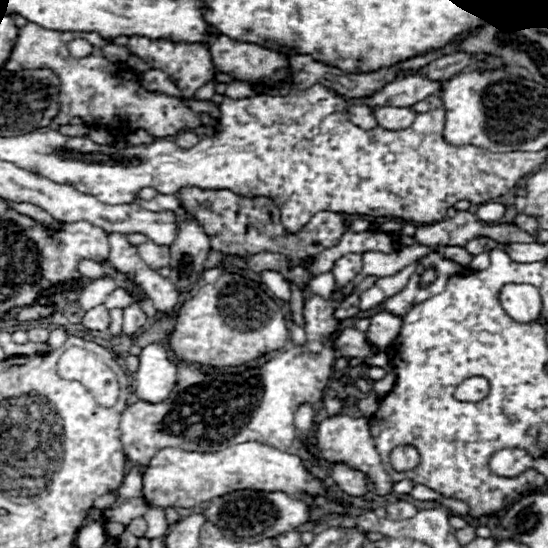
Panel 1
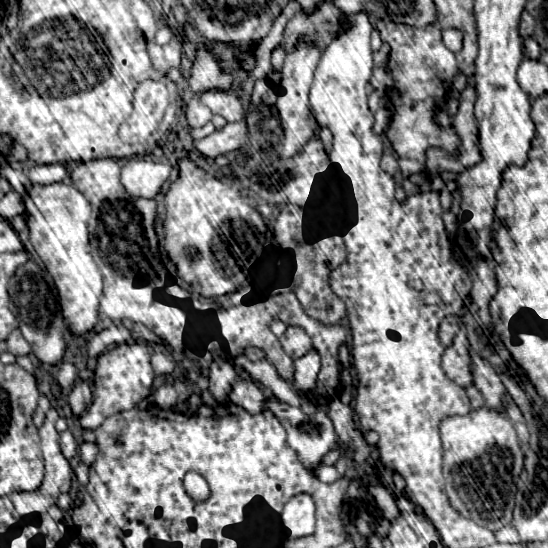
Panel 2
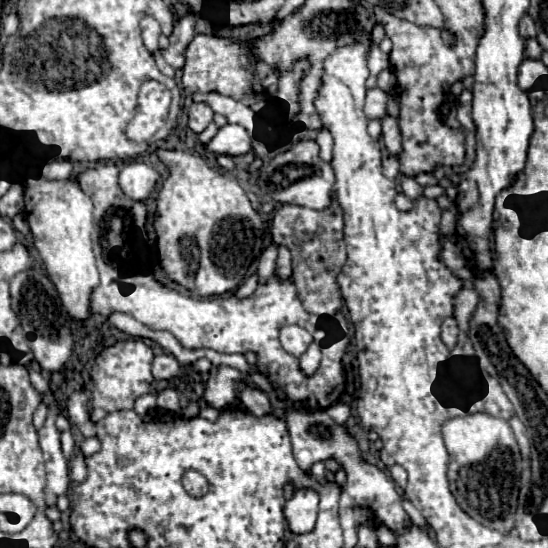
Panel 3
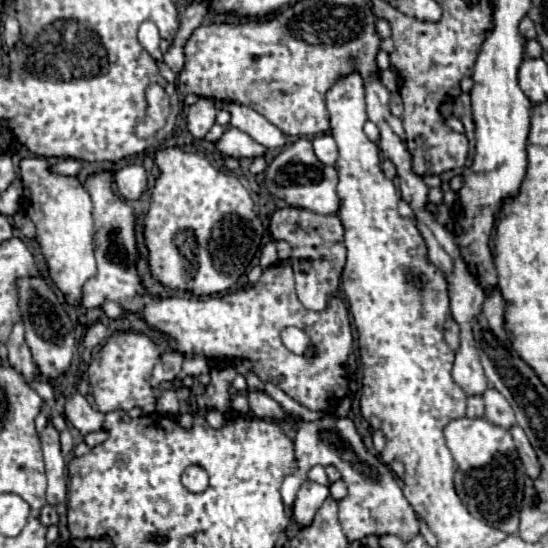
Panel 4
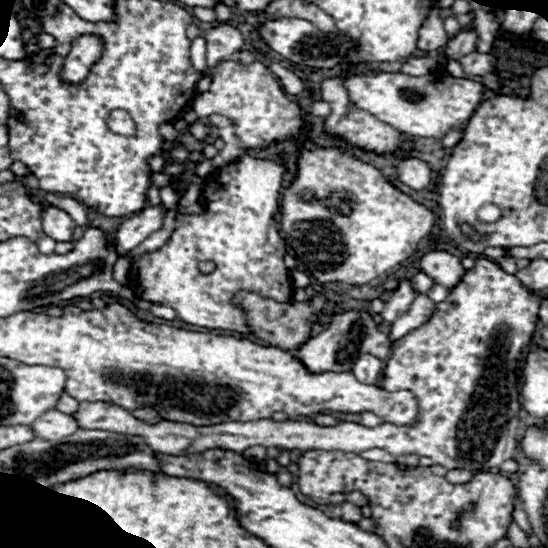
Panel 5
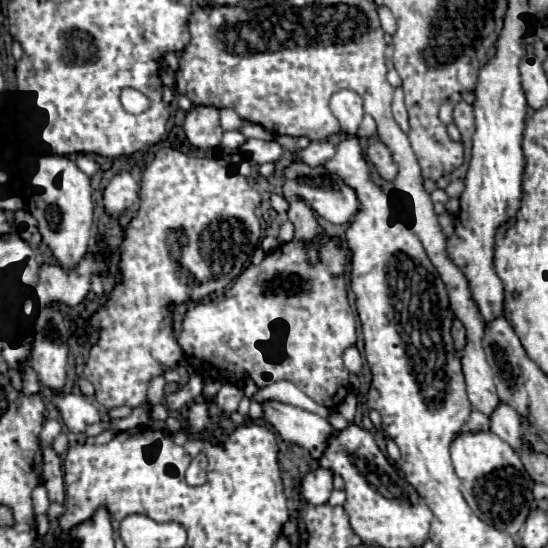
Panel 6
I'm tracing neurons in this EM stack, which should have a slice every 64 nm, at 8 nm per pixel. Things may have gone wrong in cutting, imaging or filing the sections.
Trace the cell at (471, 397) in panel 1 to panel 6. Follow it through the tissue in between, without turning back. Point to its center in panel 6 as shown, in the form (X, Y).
(196, 474)

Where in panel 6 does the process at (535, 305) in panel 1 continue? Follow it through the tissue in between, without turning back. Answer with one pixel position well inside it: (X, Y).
(317, 487)

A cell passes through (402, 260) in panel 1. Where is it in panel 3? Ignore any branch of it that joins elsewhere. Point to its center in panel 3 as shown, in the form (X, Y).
(309, 361)

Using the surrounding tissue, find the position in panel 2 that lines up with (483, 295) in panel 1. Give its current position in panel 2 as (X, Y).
(294, 483)

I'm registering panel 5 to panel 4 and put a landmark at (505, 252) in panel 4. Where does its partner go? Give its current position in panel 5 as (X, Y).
(203, 495)

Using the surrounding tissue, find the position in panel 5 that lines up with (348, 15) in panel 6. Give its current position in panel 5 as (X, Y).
(483, 445)

